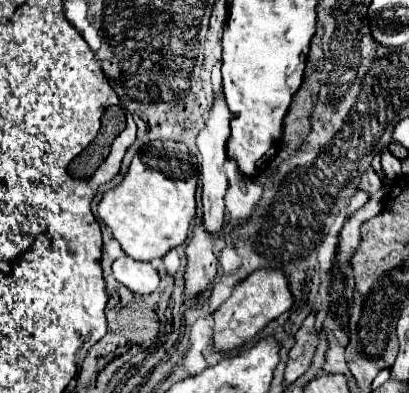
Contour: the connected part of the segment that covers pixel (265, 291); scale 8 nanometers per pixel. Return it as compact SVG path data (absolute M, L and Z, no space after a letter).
M259 269L251 273L247 279L239 281L233 287L231 297L213 313L213 337L211 347L213 351L231 351L245 343L249 343L269 321L277 319L293 305L293 297L287 289L287 279L279 271Z

